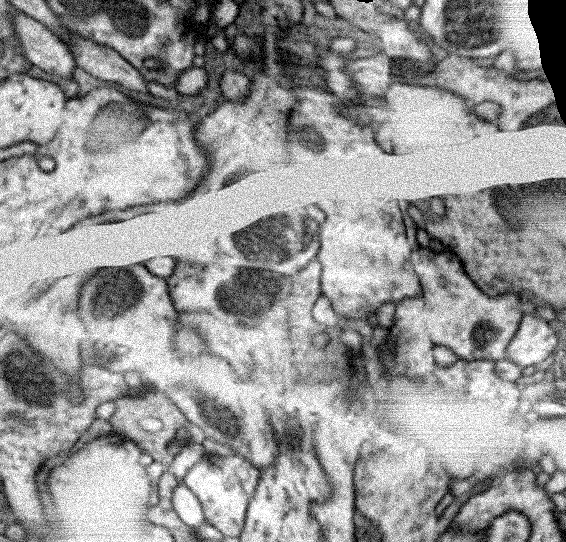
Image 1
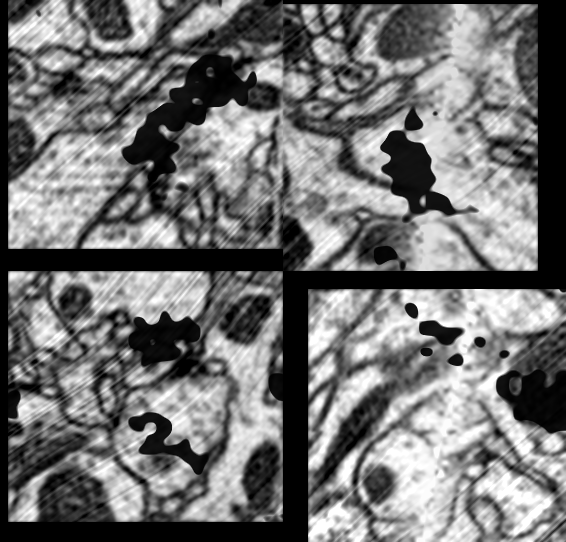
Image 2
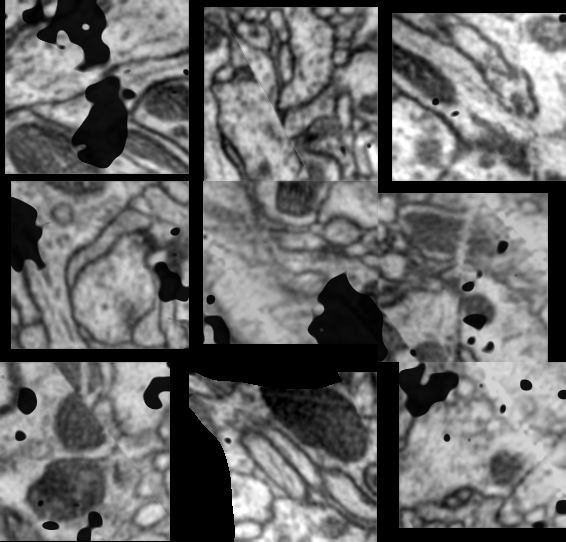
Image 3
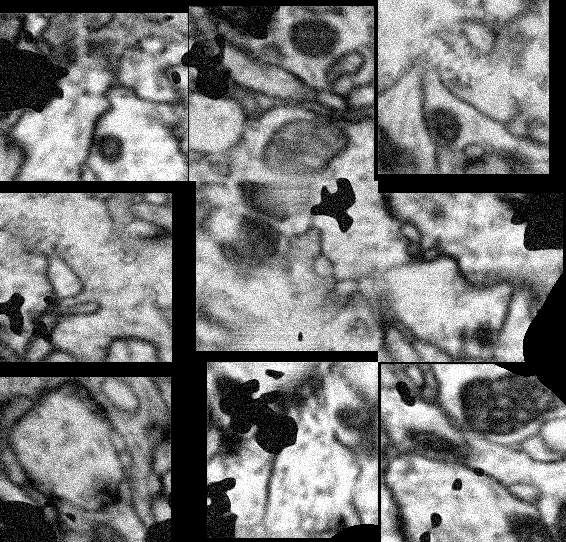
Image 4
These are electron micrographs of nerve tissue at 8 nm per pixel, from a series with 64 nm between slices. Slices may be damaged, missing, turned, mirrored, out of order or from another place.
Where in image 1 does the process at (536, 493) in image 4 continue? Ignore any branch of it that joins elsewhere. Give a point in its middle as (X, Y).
(487, 111)

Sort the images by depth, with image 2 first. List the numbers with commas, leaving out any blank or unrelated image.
2, 3, 1, 4

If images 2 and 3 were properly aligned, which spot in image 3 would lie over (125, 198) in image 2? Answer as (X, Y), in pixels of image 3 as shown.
(465, 383)

